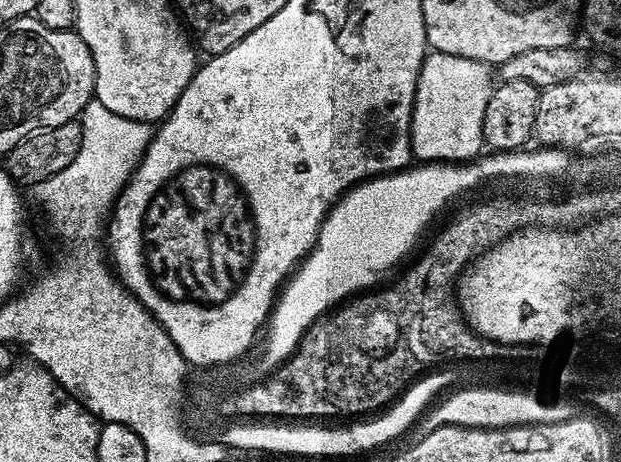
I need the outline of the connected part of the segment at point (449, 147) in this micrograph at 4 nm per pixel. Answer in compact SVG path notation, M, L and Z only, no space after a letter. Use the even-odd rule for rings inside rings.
M429 52L420 67L412 104L412 155L420 163L463 163L481 156L485 148L482 119L494 88L494 73L487 65L458 55Z

